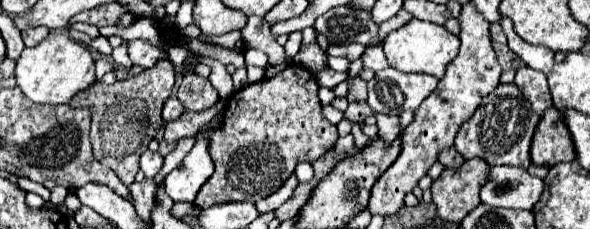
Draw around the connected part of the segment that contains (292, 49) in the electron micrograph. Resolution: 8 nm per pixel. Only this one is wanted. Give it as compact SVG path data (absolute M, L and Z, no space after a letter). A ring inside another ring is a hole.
M300 32L300 36L289 36L289 39L284 45L288 59L292 60L292 58L294 58L294 56L299 52L302 46L301 42L302 42L301 32Z

